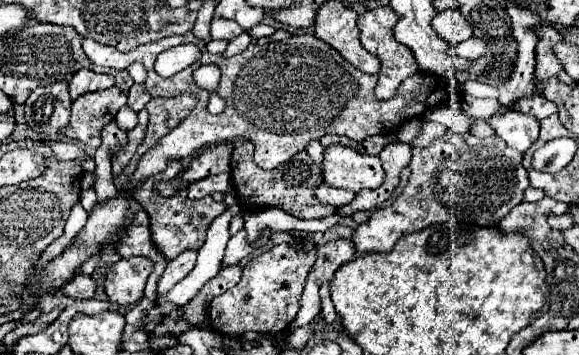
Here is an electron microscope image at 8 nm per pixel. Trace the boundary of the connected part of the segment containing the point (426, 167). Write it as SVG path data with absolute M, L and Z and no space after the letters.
M445 133L443 137L435 139L425 149L419 149L419 147L411 147L411 149L413 149L413 159L411 159L411 165L409 165L411 167L409 183L405 185L401 195L389 207L373 211L371 219L355 229L351 241L355 245L357 255L365 255L365 253L371 253L371 251L387 253L387 251L393 249L393 245L401 237L405 237L409 233L415 233L415 231L421 231L423 227L433 225L433 223L445 223L449 219L475 223L475 225L481 225L481 227L493 227L515 205L519 205L523 201L523 191L529 187L527 171L521 165L523 153L509 149L503 143L503 139L499 139L499 137L479 139L479 137L473 137L471 133L465 133L465 135Z

